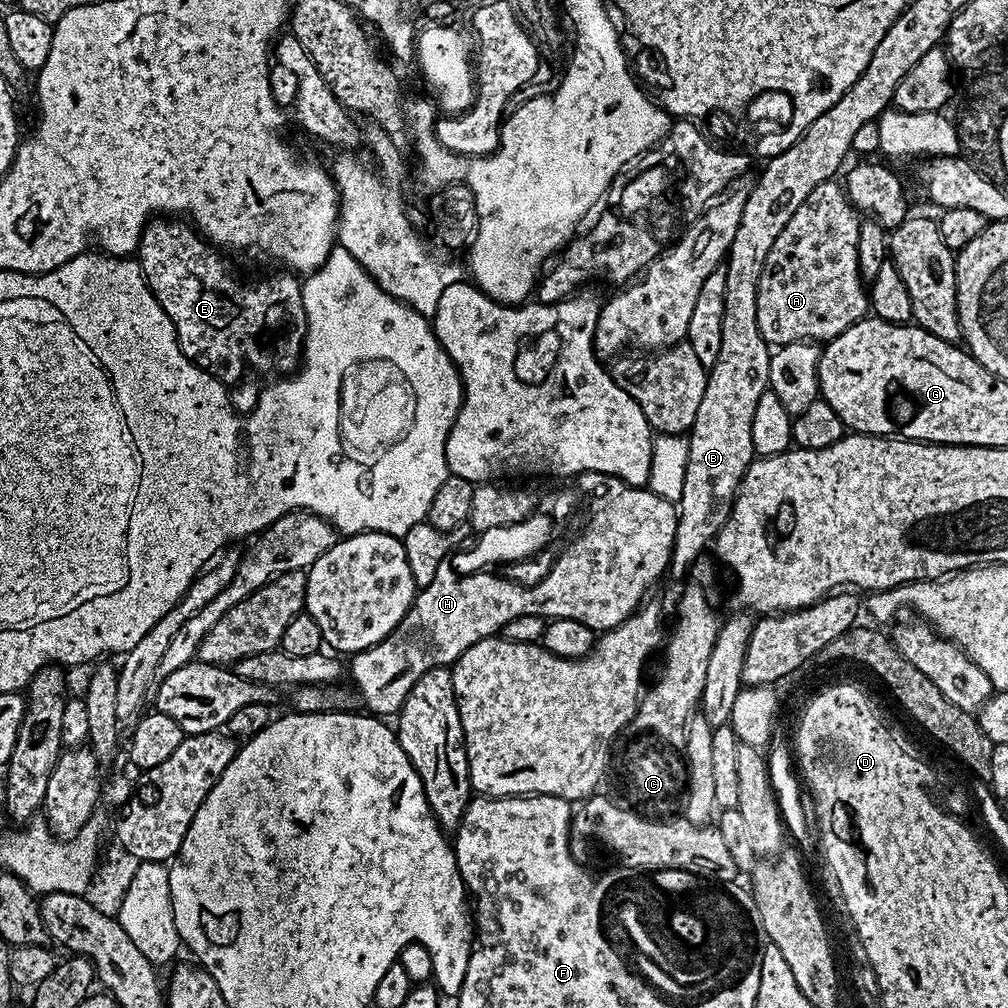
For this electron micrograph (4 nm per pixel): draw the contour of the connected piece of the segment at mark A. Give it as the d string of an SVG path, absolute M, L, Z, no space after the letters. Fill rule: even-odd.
M835 179L814 186L806 202L794 210L794 218L786 222L770 254L766 254L766 266L758 282L758 330L769 346L793 344L799 340L827 342L869 315L870 292L858 266L861 219L861 213L848 201L843 183Z

